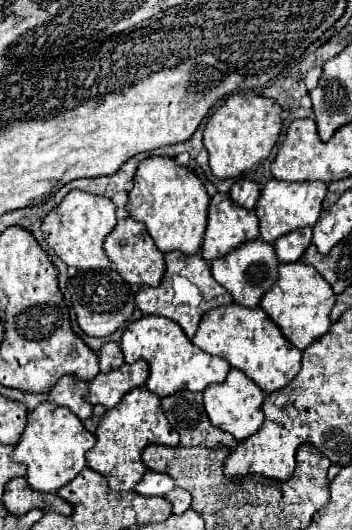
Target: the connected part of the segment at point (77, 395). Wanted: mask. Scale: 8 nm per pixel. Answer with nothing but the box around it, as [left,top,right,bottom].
[48,375,92,421]

